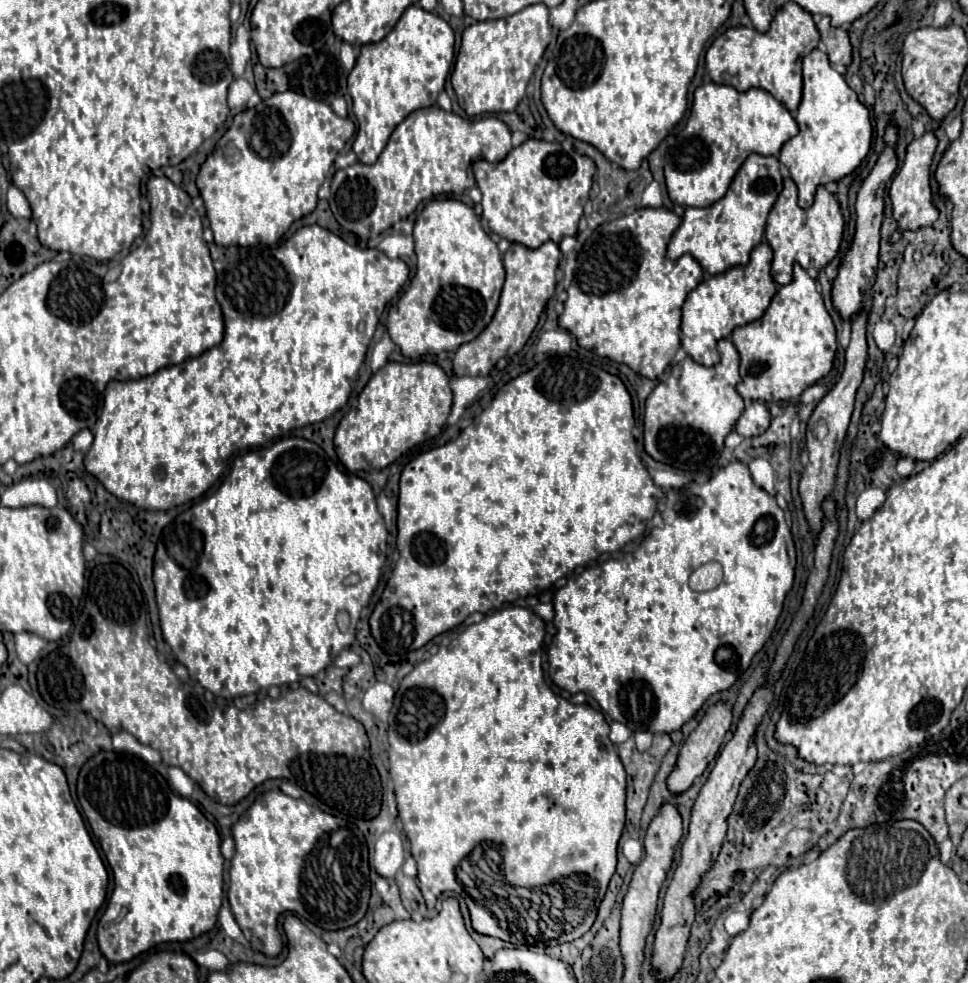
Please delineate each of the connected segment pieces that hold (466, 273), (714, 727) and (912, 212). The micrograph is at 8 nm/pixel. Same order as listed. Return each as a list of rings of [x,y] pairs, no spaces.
[[[452,198],[432,200],[424,206],[414,224],[414,249],[418,260],[416,276],[412,278],[402,298],[389,308],[386,328],[392,342],[402,350],[406,358],[420,360],[440,352],[454,352],[460,344],[472,342],[476,336],[480,336],[480,332],[496,314],[504,284],[504,266],[498,246],[484,232],[474,210]]]
[[[714,704],[706,710],[706,716],[704,720],[698,724],[698,728],[684,740],[682,748],[680,748],[680,754],[678,754],[678,760],[676,760],[676,766],[674,770],[670,772],[666,784],[668,784],[668,790],[672,794],[682,794],[686,792],[696,778],[702,776],[702,772],[708,768],[708,764],[718,756],[718,750],[720,750],[720,744],[724,740],[724,734],[728,732],[732,724],[732,714],[730,714],[730,708],[726,708],[724,704]]]
[[[926,132],[924,136],[912,140],[906,150],[906,160],[890,184],[894,218],[902,230],[918,230],[938,220],[938,208],[932,202],[932,188],[930,188],[930,166],[934,160],[936,146],[938,146],[938,138],[934,136],[934,132]]]

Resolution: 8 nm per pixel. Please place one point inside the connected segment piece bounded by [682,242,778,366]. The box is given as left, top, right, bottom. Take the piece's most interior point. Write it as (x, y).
(721, 303)

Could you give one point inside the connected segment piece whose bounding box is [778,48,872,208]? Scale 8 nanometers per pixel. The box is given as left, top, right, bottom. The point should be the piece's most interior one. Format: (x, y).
(835, 135)

